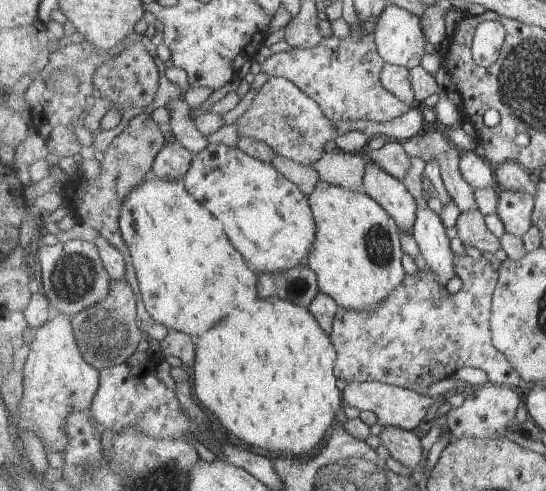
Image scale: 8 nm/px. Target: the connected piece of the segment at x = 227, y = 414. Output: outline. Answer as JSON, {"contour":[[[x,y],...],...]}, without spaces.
{"contour":[[[280,297],[258,299],[252,311],[240,309],[234,317],[210,329],[206,337],[200,337],[196,367],[193,367],[196,398],[228,433],[243,443],[272,455],[279,452],[280,457],[297,461],[308,459],[307,455],[322,443],[328,429],[334,425],[336,413],[343,407],[343,385],[335,373],[337,360],[334,343],[309,308]]]}

